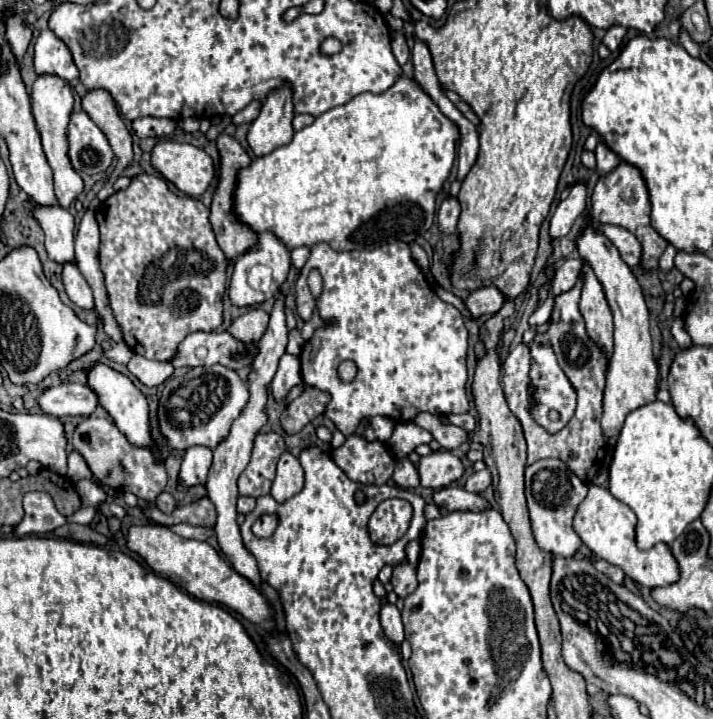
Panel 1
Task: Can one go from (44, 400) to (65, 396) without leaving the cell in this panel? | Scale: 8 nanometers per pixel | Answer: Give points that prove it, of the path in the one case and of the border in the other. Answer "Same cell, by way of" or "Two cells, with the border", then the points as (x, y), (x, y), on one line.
Same cell, by way of (54, 394)

